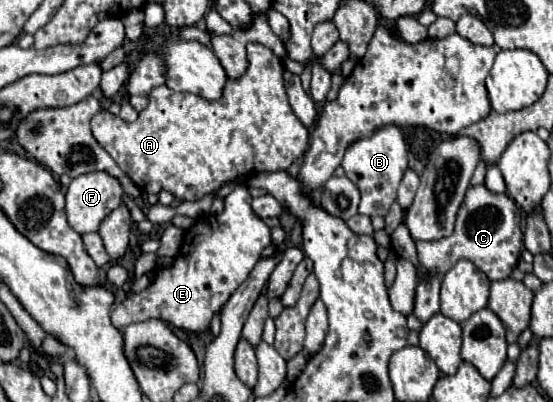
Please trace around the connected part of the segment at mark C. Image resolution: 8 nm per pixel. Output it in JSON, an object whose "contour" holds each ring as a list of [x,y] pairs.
{"contour":[[[483,184],[469,186],[463,206],[457,212],[455,232],[439,242],[415,242],[419,254],[419,276],[423,272],[437,272],[443,276],[459,260],[471,260],[483,270],[489,280],[503,280],[519,262],[523,232],[519,226],[519,208],[507,194],[491,194]]]}

